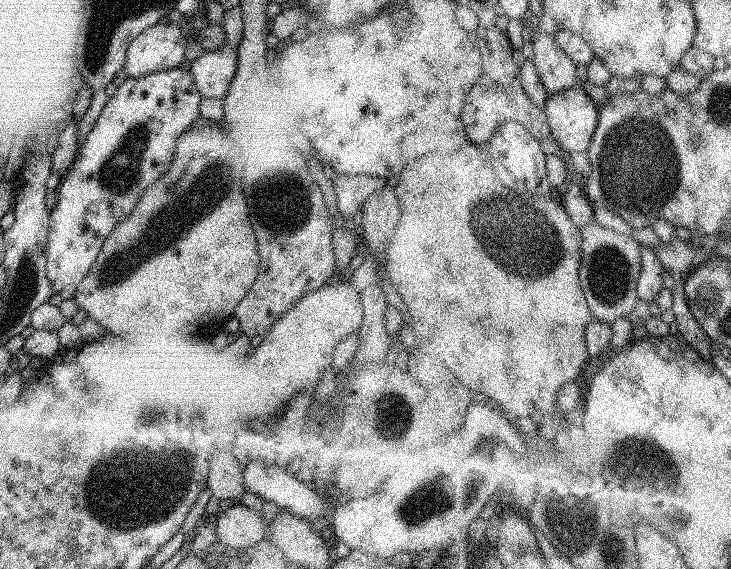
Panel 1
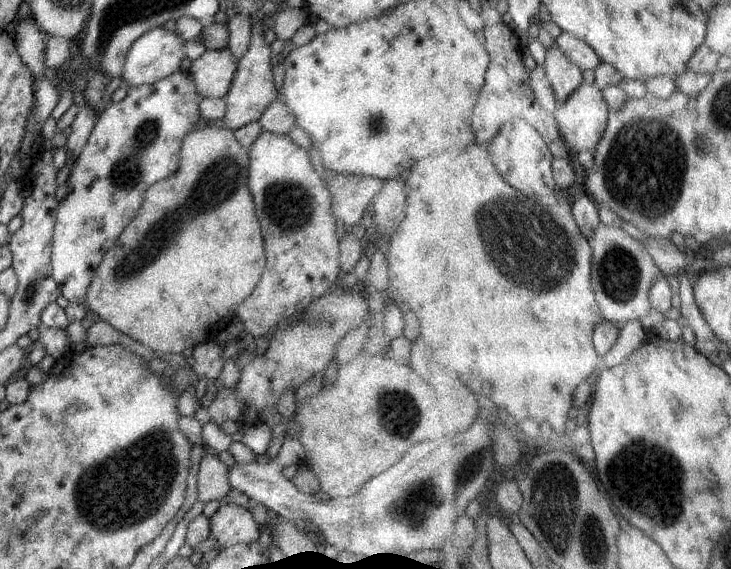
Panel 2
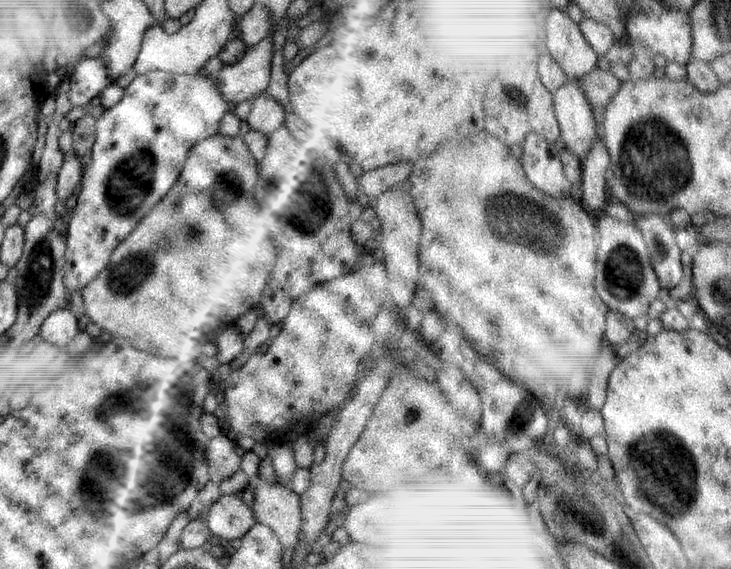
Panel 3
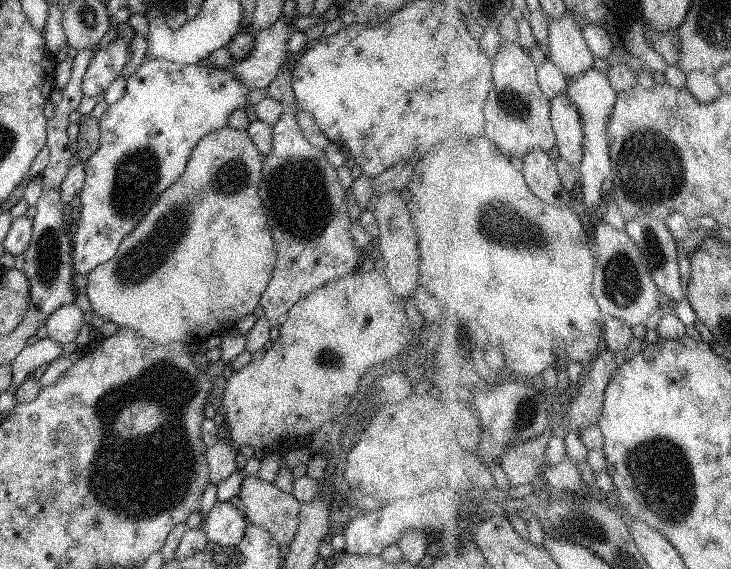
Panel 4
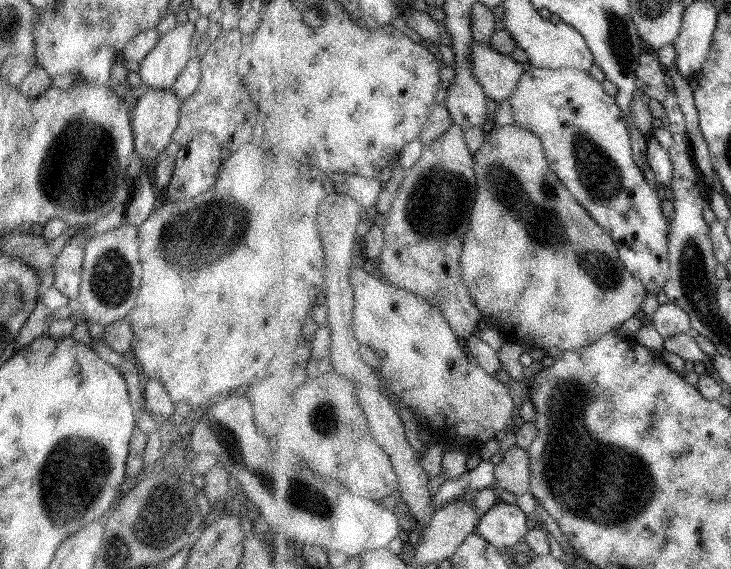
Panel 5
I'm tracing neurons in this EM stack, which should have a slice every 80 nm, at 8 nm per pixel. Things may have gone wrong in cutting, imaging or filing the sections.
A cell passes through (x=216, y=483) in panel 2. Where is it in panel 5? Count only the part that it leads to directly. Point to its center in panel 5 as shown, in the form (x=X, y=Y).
(x=512, y=474)

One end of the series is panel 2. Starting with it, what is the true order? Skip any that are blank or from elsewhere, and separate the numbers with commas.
2, 1, 5, 3, 4

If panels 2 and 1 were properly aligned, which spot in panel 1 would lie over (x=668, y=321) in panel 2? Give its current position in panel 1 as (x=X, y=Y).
(x=658, y=320)

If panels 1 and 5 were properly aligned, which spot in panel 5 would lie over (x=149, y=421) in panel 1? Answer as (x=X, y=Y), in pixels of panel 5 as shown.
(x=570, y=417)

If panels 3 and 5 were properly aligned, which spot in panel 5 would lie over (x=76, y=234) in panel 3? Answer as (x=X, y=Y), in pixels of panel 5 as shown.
(x=651, y=227)

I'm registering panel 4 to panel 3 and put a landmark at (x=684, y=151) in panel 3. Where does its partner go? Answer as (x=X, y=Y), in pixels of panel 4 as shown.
(x=681, y=158)

